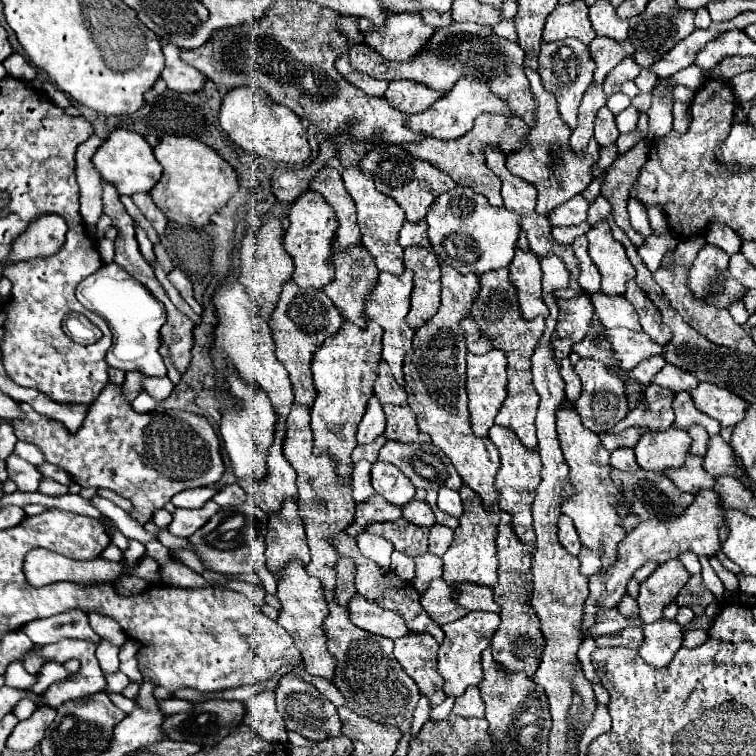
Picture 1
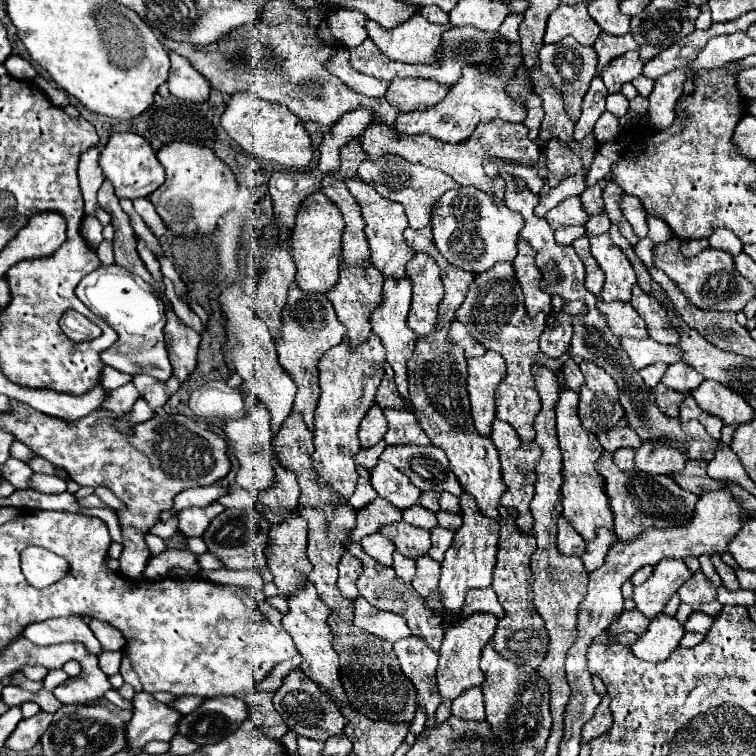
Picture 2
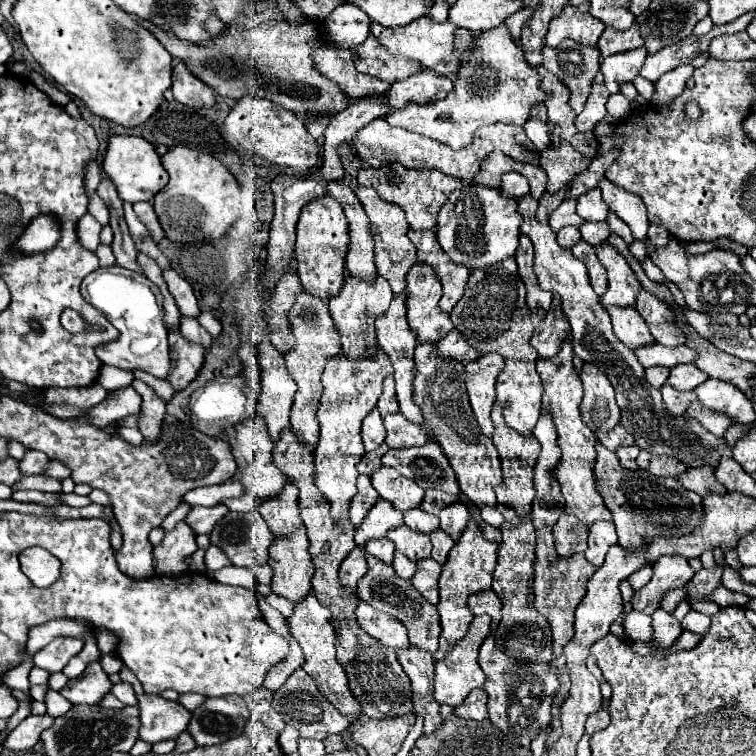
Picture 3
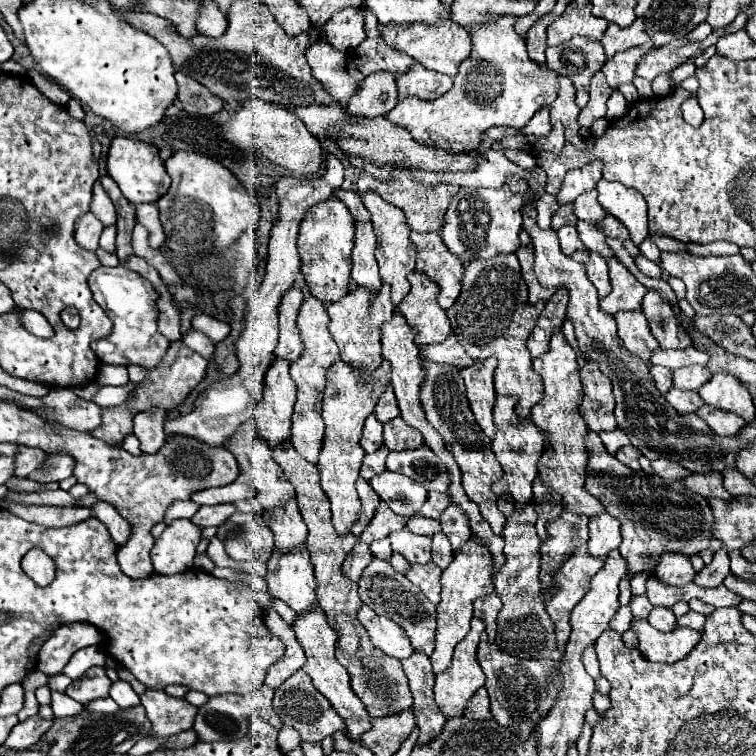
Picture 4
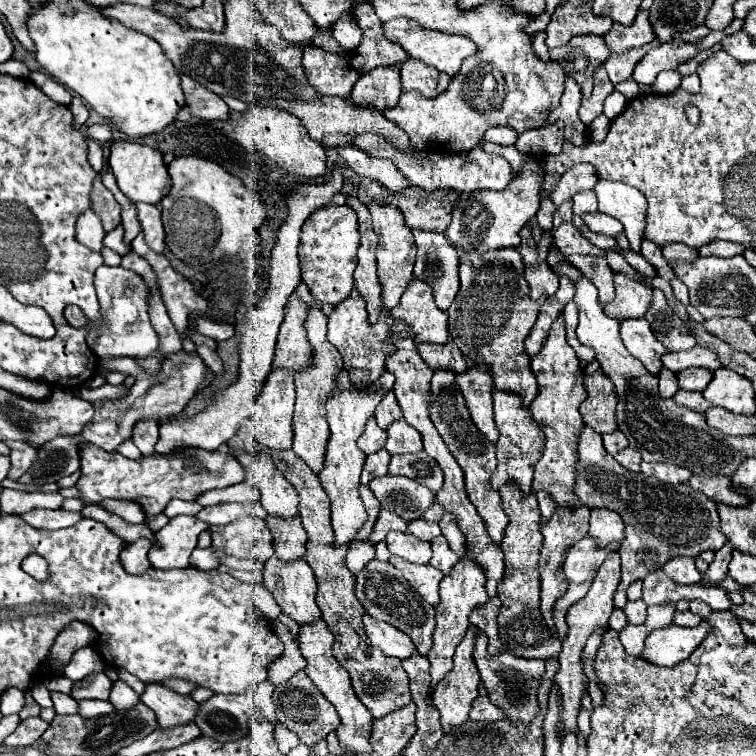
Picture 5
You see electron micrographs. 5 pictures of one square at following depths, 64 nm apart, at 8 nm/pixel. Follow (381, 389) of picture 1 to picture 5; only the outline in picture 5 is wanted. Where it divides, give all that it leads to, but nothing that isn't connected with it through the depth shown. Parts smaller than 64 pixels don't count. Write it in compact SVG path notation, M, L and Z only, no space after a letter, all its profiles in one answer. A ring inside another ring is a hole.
M388 392L388 396L378 404L374 418L376 418L376 422L378 422L378 426L382 430L386 430L394 420L400 420L402 418L402 410L400 410L400 406L396 402L394 392Z

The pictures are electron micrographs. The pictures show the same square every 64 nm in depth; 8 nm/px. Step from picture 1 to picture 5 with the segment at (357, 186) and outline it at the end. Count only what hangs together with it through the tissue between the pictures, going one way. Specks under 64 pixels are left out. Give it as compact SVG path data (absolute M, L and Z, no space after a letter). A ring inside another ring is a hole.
M374 204L374 208L368 208L372 214L372 228L378 236L378 280L382 284L382 304L392 310L394 306L400 304L400 296L402 292L408 288L410 280L412 280L412 268L414 268L414 256L416 256L416 244L412 238L412 232L406 228L404 220L402 220L402 212L398 212L396 208L378 208L378 204Z

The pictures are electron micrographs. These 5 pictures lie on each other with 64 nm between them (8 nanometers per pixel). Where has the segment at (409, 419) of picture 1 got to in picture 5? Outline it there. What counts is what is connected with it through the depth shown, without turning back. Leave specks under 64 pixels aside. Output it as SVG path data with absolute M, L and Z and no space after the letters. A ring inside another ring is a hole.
M396 420L388 426L388 442L386 450L394 454L410 454L410 452L420 452L422 450L422 436L406 420Z

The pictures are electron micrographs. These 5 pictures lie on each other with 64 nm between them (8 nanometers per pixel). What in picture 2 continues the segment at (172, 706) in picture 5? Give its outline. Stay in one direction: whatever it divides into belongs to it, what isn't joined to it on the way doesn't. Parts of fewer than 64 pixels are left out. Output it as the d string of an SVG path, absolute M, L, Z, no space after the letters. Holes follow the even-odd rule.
M138 692L132 700L134 718L128 724L128 748L146 746L152 740L170 742L178 732L182 714L168 704L158 702L148 692Z

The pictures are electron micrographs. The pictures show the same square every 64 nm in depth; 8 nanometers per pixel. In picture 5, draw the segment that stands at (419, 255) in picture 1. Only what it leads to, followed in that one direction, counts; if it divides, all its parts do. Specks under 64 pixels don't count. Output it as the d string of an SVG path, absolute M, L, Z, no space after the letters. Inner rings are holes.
M412 280L410 288L402 294L402 300L398 308L392 308L388 312L396 322L404 322L406 330L402 336L412 336L416 344L420 342L432 342L432 344L446 344L448 342L448 316L434 304L432 288L428 284L422 284L420 280Z

